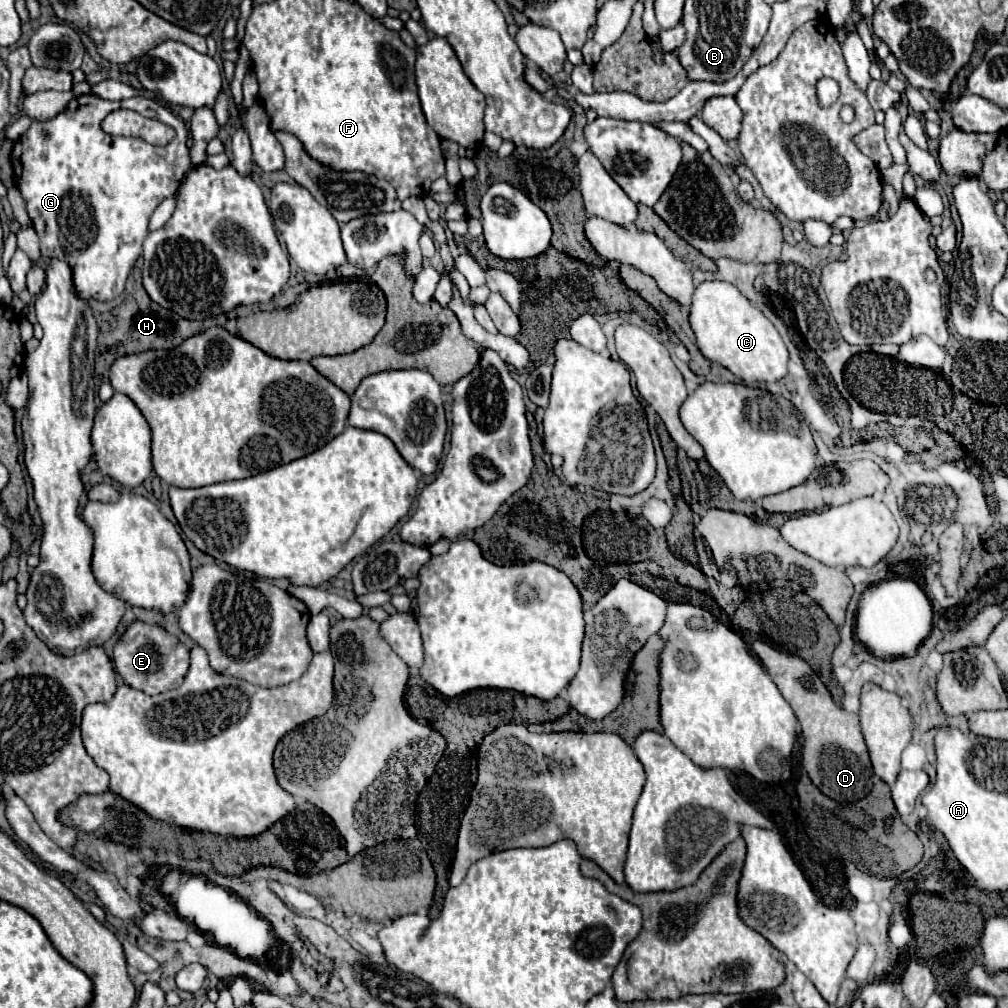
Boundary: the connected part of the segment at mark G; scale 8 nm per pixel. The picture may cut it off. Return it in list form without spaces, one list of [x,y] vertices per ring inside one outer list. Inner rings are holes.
[[[81,95],[75,97],[63,113],[57,117],[31,123],[23,139],[19,139],[13,147],[11,161],[15,169],[15,185],[21,191],[27,213],[33,221],[33,227],[41,239],[41,255],[43,261],[51,261],[51,257],[59,257],[67,261],[73,271],[73,289],[77,297],[89,301],[109,301],[123,293],[127,277],[141,255],[141,245],[149,225],[149,219],[157,205],[173,195],[183,179],[183,173],[189,169],[189,149],[185,145],[187,129],[181,117],[173,115],[161,103],[147,97],[131,97],[125,101],[105,101],[97,95]],[[115,109],[133,109],[147,119],[157,119],[177,131],[175,139],[165,147],[149,145],[147,141],[139,141],[139,137],[111,137],[101,131],[101,121]]]

